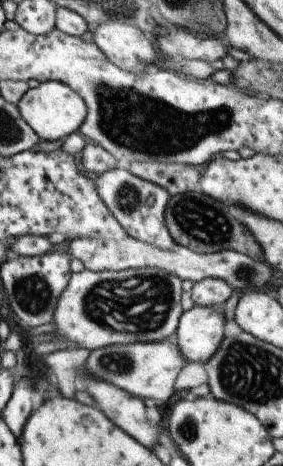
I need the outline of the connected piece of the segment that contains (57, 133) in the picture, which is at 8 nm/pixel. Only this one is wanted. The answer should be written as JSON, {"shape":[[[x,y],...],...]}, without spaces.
{"shape":[[[49,80],[29,88],[17,103],[23,120],[33,128],[39,138],[49,140],[65,139],[72,132],[77,132],[87,116],[87,106],[81,96],[67,84]]]}

